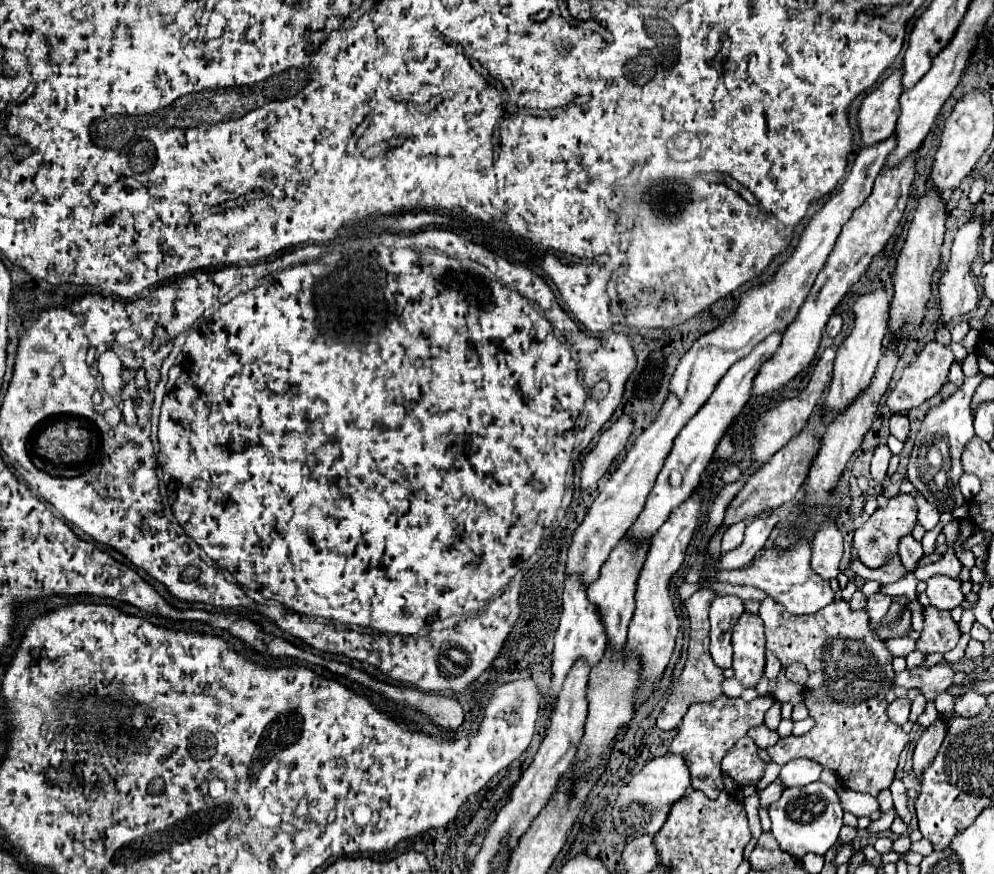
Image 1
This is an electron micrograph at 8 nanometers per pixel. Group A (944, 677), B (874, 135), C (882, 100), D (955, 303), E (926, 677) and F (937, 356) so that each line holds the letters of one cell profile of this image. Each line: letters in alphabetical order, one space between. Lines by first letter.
A E
B C
D
F

